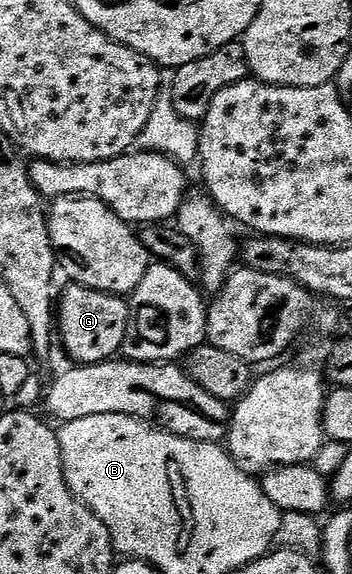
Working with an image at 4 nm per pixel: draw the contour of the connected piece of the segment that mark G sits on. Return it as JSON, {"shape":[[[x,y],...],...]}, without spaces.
{"shape":[[[78,284],[68,285],[68,290],[62,291],[57,302],[57,330],[61,335],[61,346],[67,349],[67,354],[75,364],[88,366],[114,359],[123,349],[127,341],[127,328],[131,324],[131,307],[126,297],[118,294],[106,294],[100,290],[91,290]]]}

